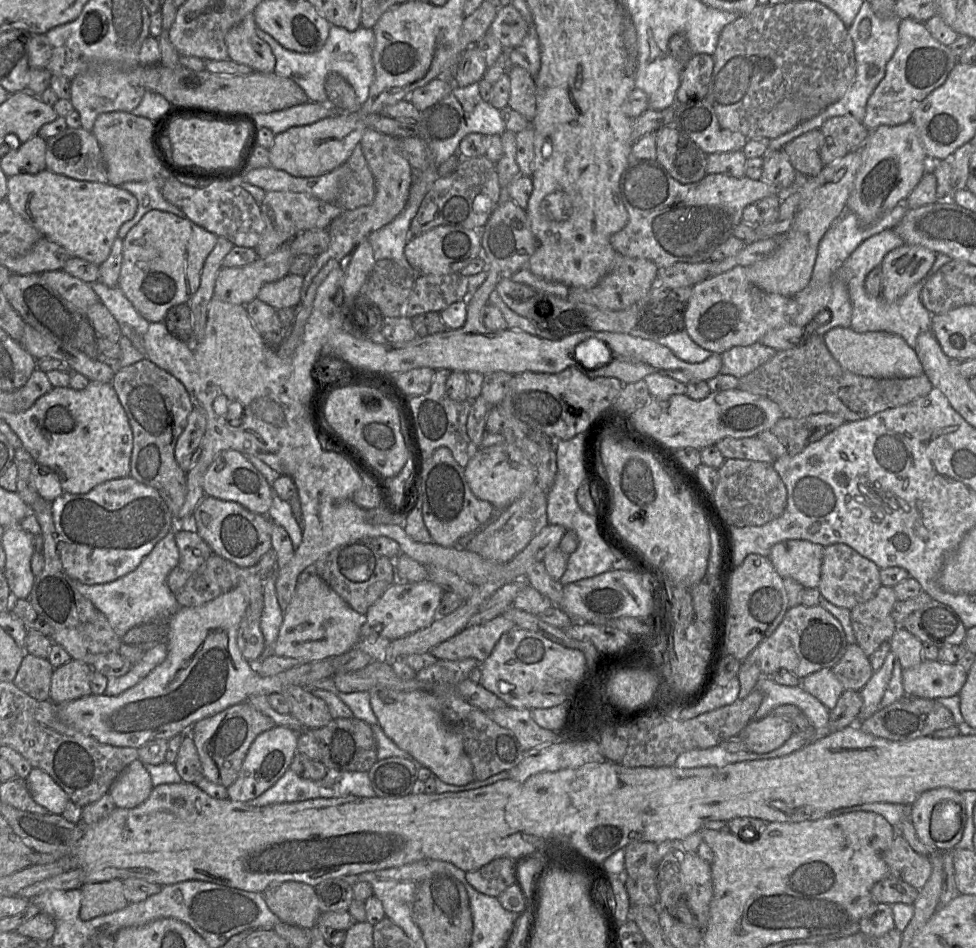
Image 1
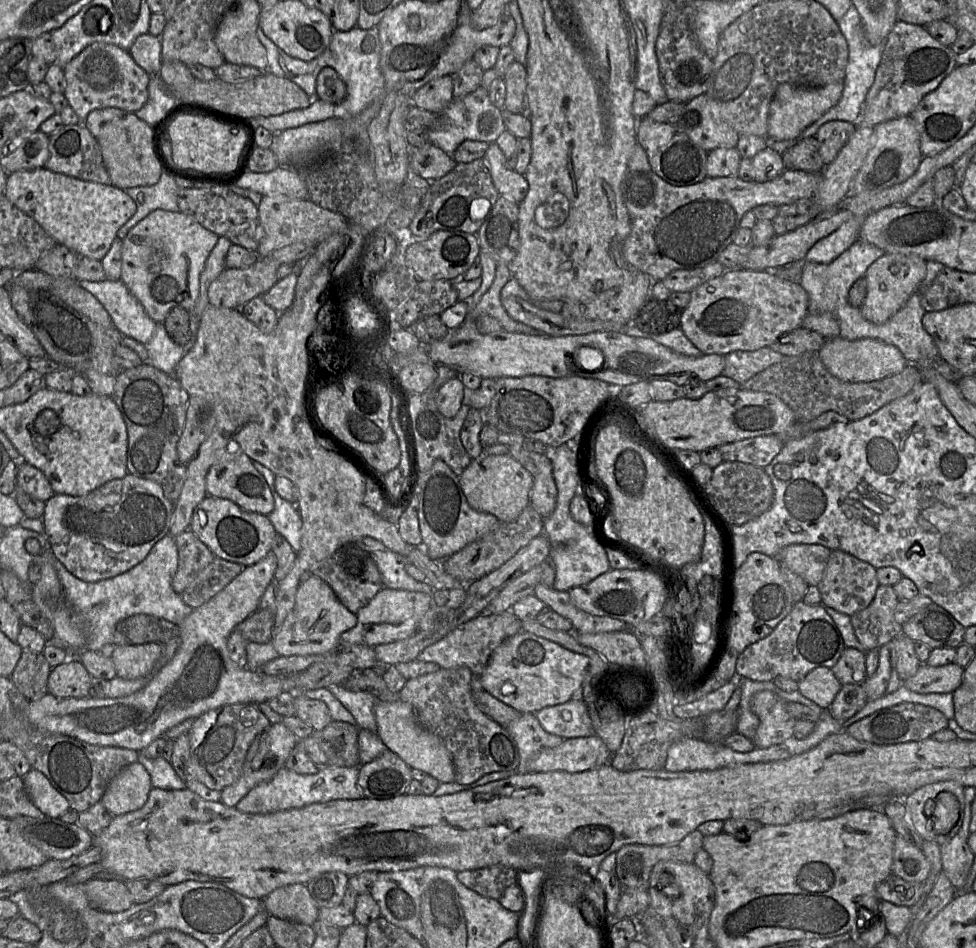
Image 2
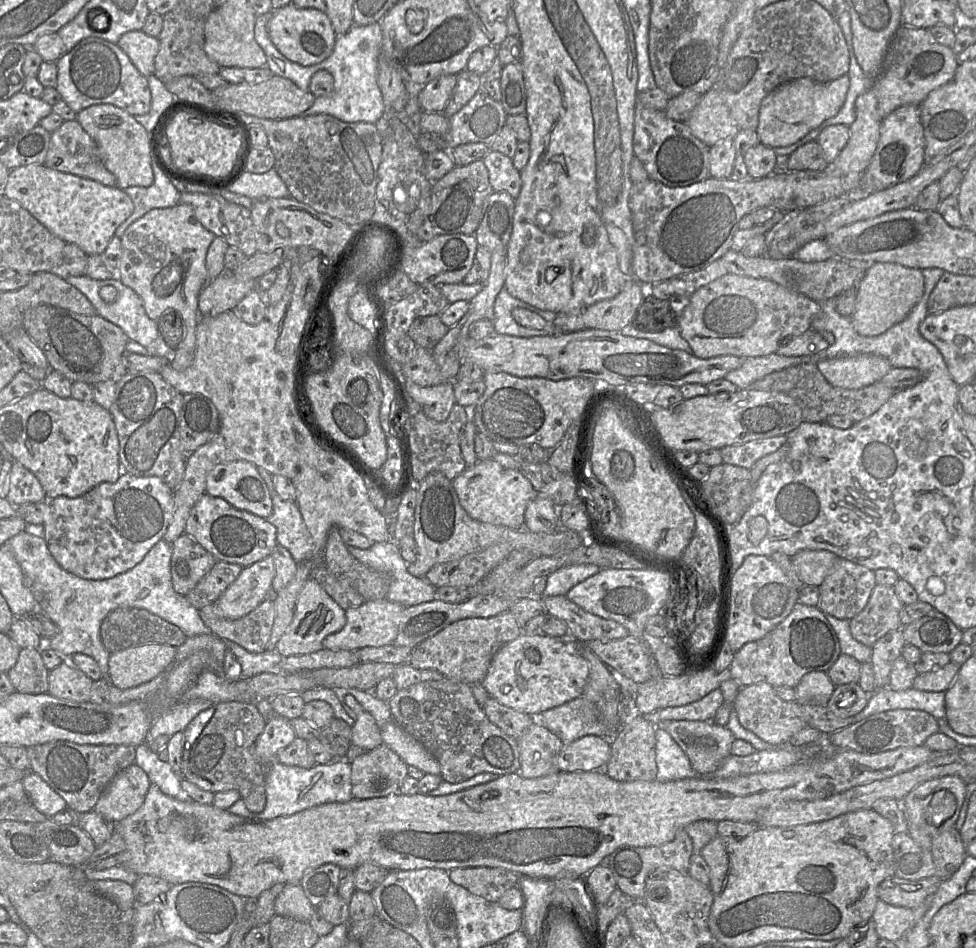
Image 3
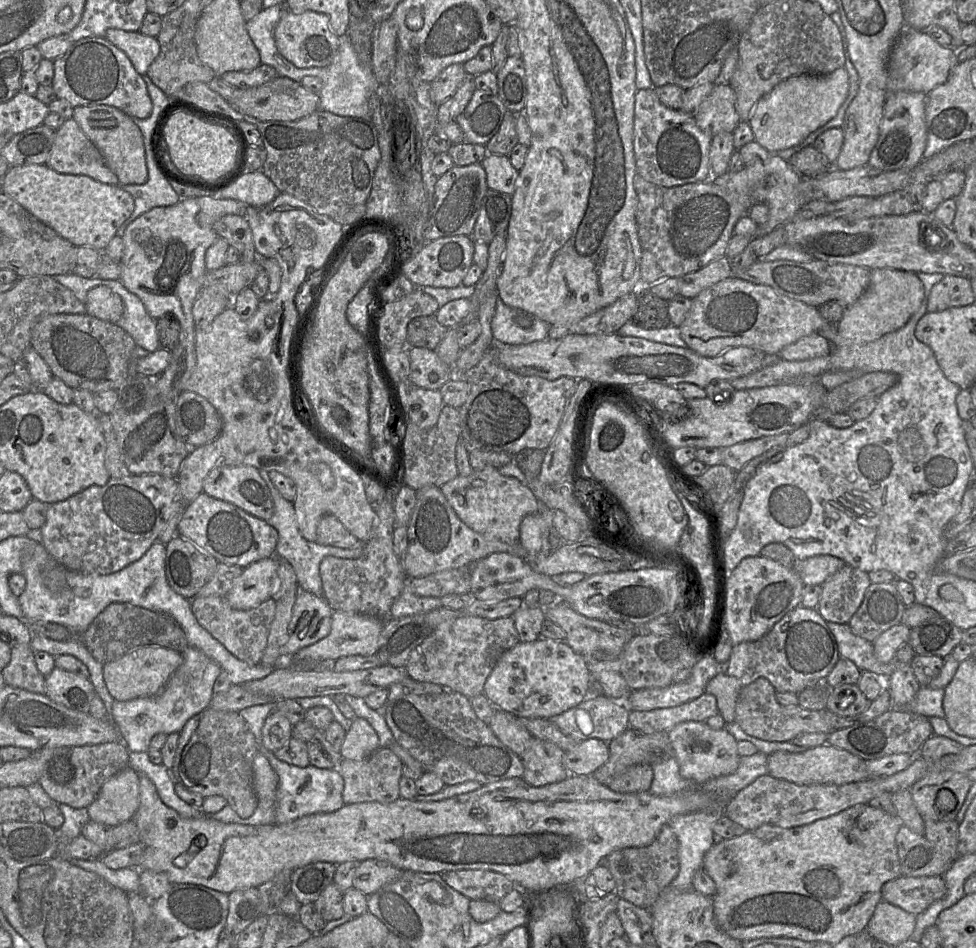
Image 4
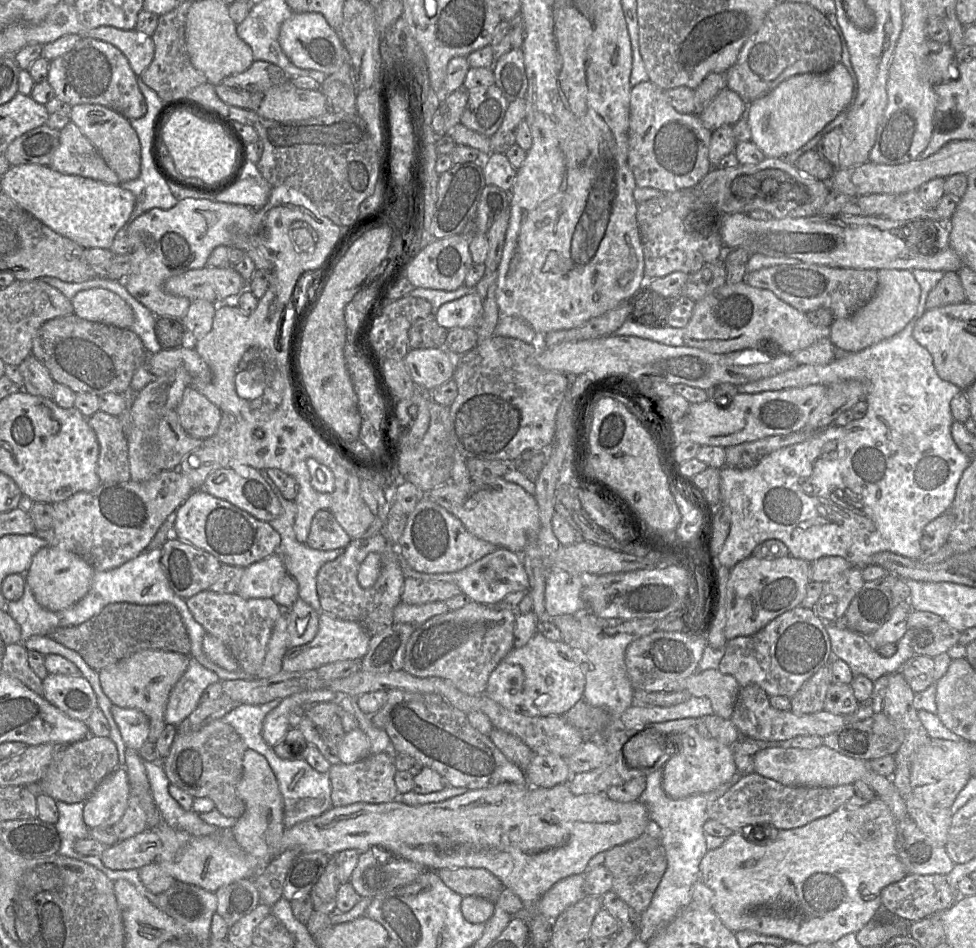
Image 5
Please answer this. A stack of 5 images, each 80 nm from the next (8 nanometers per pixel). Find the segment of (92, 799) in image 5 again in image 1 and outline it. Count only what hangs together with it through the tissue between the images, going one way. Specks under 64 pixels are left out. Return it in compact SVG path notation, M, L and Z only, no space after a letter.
M135 760L116 778L108 794L116 807L135 808L148 799L153 787L150 773L140 760Z

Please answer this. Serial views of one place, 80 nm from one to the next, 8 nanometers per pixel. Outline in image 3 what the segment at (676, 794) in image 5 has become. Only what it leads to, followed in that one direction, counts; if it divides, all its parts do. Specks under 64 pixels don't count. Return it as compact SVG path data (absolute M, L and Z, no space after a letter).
M668 720L657 727L672 736L699 776L712 773L731 754L735 739L727 726L713 721Z

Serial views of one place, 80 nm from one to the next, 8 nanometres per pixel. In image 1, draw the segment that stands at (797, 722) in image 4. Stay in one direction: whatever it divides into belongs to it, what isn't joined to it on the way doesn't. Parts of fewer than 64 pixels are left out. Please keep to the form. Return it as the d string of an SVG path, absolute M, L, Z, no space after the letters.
M770 713L761 719L750 720L739 736L745 743L747 751L767 753L780 747L792 734L789 720Z

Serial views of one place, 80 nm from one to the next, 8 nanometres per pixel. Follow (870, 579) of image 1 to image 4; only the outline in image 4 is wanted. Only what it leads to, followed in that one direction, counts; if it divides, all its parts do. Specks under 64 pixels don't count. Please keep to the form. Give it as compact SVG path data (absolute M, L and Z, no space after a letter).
M845 564L820 585L816 609L826 622L848 624L871 583L867 572Z

